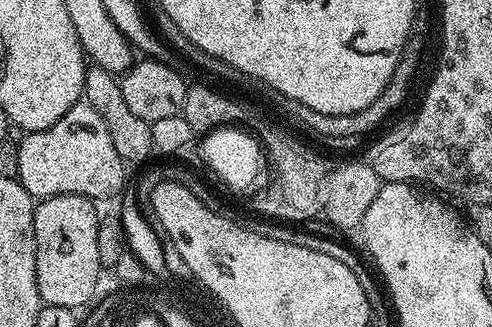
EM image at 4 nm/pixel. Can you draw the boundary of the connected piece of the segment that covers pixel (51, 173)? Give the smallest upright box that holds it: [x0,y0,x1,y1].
[19,101,125,200]

